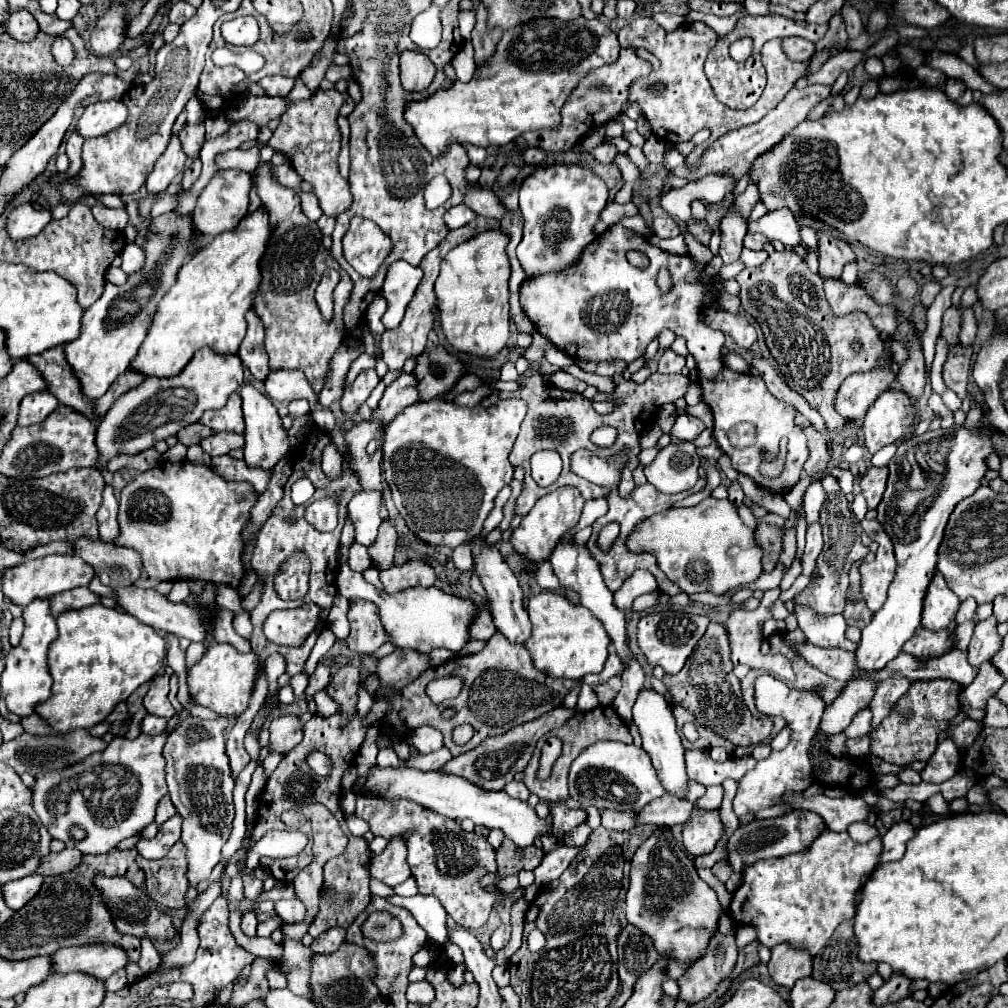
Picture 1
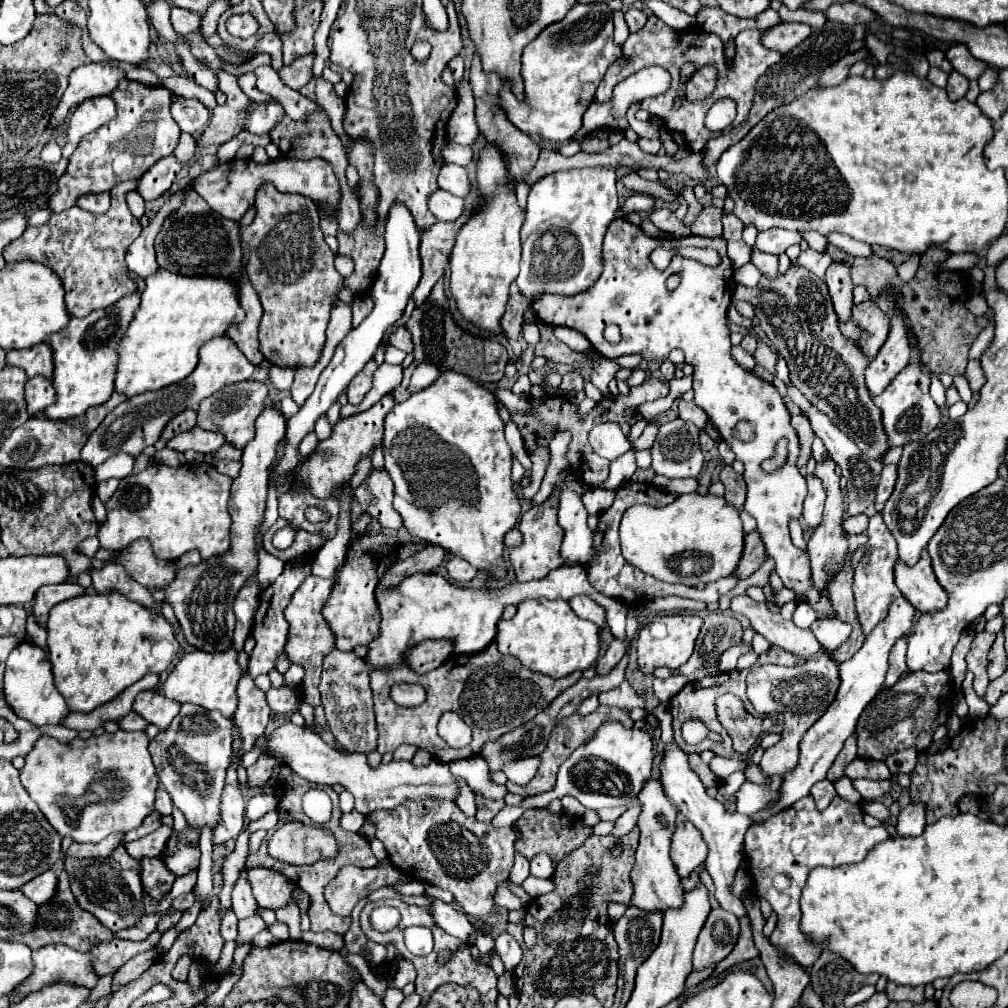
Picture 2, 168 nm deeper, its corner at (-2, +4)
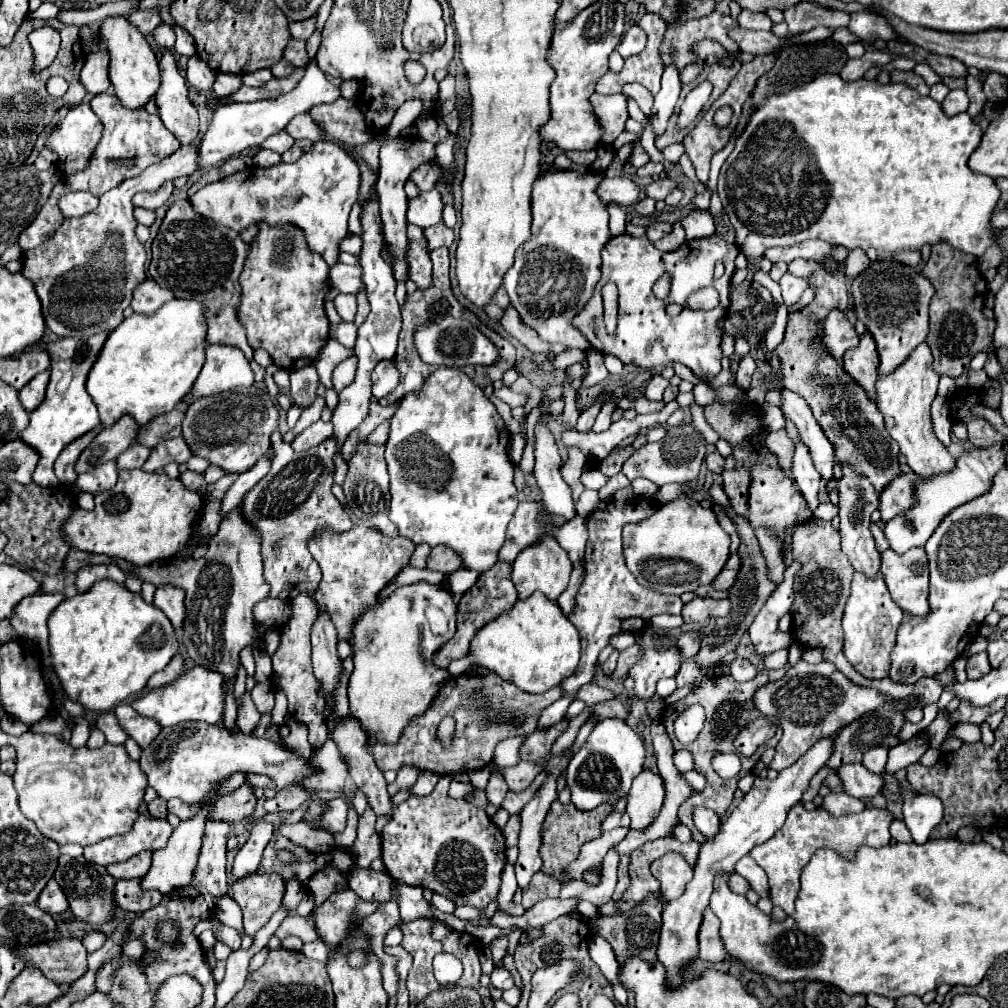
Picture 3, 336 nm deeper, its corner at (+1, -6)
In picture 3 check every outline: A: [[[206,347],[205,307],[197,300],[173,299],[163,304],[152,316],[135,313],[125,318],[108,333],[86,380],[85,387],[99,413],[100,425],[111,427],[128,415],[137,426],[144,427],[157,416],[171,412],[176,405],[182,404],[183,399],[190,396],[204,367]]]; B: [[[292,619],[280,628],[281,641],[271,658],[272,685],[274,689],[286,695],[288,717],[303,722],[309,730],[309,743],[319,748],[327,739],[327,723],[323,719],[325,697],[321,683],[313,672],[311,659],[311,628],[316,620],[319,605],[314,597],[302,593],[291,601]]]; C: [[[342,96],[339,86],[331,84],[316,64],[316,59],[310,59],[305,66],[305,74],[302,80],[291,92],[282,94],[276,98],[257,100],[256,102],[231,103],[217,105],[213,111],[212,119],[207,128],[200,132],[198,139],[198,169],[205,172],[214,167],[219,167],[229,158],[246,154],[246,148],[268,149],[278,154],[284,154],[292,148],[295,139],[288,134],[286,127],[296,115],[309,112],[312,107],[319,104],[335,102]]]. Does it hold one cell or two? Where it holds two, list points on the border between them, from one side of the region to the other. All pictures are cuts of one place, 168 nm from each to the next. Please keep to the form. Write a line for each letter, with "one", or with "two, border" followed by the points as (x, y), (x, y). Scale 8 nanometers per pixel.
A: one
B: one
C: two, border (285, 129), (270, 135), (259, 147)

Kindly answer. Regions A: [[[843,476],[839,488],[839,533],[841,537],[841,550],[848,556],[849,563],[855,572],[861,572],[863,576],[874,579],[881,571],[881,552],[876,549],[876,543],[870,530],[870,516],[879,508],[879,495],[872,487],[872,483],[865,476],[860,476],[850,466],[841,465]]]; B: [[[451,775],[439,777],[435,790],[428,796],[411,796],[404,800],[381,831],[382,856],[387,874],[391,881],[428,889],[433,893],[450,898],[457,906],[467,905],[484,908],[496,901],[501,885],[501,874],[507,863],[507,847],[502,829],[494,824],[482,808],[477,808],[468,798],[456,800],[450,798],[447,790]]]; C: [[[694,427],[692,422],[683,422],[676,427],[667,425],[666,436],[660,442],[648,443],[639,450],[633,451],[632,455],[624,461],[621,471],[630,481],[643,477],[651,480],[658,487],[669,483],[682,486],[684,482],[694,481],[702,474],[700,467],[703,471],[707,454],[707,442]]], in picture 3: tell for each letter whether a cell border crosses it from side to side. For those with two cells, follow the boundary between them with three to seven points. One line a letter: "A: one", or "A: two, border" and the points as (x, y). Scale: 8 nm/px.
A: one
B: one
C: one

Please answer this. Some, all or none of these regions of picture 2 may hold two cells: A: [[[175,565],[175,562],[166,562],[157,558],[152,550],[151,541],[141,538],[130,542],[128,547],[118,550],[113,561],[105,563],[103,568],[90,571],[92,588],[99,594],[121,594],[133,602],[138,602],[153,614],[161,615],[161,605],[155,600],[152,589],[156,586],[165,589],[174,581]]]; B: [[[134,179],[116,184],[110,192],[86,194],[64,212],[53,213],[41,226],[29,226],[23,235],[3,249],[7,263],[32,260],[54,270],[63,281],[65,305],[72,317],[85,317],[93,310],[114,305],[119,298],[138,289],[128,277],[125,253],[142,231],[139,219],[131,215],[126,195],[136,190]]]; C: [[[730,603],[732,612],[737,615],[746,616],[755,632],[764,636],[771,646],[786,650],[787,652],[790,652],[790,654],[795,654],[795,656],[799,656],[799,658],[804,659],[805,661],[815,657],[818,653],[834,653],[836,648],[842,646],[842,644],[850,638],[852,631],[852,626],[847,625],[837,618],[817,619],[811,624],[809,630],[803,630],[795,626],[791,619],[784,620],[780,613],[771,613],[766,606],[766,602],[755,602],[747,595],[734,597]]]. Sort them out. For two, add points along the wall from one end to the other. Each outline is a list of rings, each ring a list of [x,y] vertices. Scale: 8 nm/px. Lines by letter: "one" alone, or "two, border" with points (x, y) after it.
A: two, border (113, 561), (118, 563), (133, 579), (151, 589)
B: two, border (110, 192), (110, 206), (102, 213), (94, 213), (75, 205)
C: two, border (810, 628), (814, 637), (826, 651)

